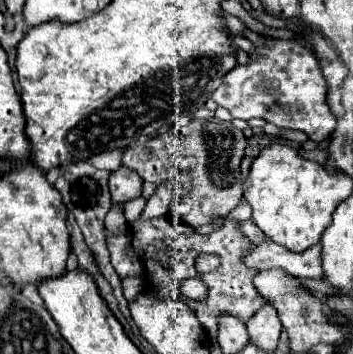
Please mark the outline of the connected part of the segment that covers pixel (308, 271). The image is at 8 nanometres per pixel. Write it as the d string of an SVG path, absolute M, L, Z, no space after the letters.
M264 242L254 244L254 248L248 252L244 262L256 270L272 270L280 268L288 272L290 276L296 276L300 280L324 280L322 278L322 244L314 244L312 248L306 248L304 252L292 252L276 242Z

